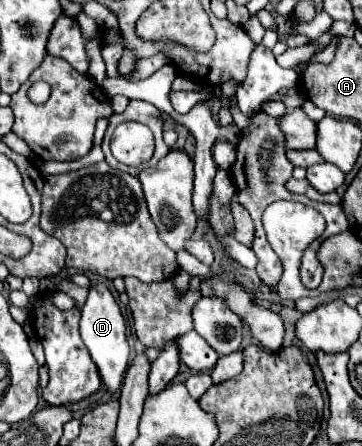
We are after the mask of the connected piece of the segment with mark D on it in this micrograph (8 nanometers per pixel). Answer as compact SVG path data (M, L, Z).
M103 282L89 286L87 302L81 308L81 338L87 346L93 362L97 364L101 380L107 386L107 390L115 392L117 388L121 388L123 376L129 366L129 344L125 338L125 320L123 320L121 308L119 308L113 292Z

